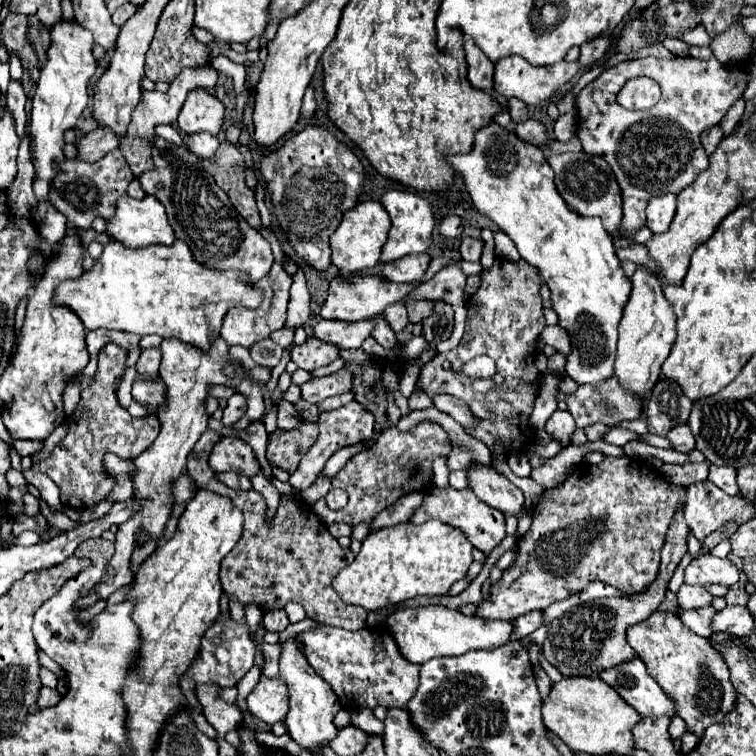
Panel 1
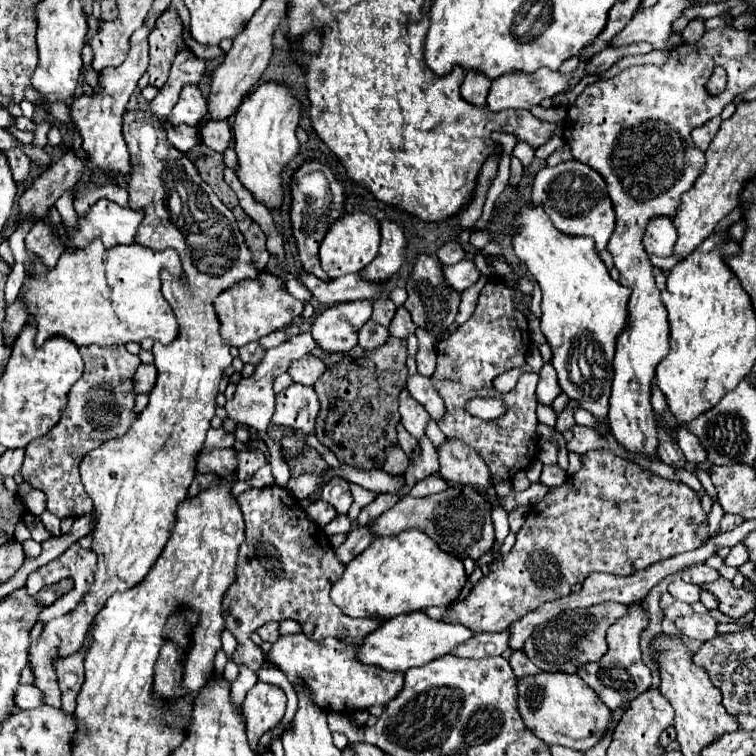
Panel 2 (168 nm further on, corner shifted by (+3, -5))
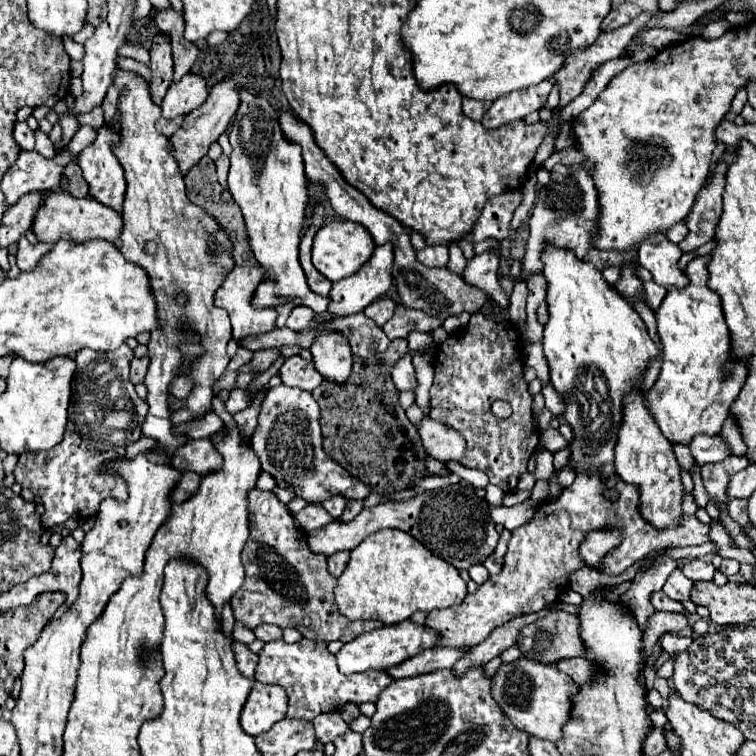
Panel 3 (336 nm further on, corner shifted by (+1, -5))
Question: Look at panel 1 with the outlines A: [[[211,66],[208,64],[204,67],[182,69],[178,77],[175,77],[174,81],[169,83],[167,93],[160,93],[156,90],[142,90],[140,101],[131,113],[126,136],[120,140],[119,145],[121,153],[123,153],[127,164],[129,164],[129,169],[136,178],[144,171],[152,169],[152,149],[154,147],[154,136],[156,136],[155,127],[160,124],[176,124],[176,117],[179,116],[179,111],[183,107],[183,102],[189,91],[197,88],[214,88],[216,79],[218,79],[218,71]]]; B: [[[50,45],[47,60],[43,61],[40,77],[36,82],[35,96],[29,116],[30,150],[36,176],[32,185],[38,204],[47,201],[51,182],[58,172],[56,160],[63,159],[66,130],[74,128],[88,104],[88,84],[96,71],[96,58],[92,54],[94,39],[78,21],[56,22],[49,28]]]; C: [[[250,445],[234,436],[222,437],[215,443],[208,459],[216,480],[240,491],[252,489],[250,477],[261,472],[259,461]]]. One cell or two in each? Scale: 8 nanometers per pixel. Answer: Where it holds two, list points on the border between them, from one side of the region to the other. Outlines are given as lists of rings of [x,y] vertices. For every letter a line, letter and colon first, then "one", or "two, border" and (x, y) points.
A: one
B: one
C: two, border (215, 472), (231, 470), (249, 478)

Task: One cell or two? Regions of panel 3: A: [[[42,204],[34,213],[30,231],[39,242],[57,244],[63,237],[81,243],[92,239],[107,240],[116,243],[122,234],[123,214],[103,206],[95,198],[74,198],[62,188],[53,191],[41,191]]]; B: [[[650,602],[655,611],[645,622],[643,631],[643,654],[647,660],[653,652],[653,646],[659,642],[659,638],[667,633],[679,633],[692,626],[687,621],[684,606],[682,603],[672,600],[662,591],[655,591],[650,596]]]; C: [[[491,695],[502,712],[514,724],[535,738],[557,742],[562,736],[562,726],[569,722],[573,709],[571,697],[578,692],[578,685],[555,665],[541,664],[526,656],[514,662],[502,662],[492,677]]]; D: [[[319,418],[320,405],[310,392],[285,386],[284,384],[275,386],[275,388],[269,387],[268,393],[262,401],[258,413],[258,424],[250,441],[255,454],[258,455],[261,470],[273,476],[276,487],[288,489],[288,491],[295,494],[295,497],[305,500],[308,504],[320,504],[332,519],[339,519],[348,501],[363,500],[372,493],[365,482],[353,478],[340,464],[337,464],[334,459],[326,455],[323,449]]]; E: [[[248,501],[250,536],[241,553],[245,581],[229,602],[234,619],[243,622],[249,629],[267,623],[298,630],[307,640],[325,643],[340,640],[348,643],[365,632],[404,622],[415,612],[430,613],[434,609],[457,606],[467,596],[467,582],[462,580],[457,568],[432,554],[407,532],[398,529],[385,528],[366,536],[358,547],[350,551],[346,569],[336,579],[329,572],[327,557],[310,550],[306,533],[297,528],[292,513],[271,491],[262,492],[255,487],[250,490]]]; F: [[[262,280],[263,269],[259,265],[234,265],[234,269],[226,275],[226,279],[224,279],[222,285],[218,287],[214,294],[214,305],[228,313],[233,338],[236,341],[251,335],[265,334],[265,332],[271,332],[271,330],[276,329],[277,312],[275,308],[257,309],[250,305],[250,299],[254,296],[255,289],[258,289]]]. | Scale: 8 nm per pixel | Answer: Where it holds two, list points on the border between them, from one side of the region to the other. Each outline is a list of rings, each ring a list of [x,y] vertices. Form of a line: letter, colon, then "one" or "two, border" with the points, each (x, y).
A: one
B: two, border (655, 611), (663, 610), (684, 613)
C: one
D: two, border (349, 500), (337, 494), (328, 497), (321, 505)
E: two, border (337, 579), (333, 587), (334, 603), (343, 616), (352, 620), (377, 619), (384, 625)
F: one

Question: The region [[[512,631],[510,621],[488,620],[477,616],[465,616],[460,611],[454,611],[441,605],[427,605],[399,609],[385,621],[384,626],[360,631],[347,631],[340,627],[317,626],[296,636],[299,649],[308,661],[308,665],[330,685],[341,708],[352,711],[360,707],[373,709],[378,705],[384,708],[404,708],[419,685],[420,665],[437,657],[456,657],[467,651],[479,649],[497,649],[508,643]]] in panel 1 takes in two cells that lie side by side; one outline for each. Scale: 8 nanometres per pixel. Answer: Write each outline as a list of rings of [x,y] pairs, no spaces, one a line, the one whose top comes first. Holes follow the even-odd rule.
[[[427,605],[399,609],[385,621],[400,656],[411,664],[422,665],[437,657],[456,657],[467,651],[479,649],[497,649],[500,645],[508,643],[512,631],[510,621],[488,620],[477,616],[465,616],[460,611],[454,611],[441,605]]]
[[[317,626],[311,629],[307,629],[307,631],[303,631],[303,633],[299,633],[296,636],[296,640],[299,642],[299,649],[303,652],[303,656],[308,661],[308,665],[311,665],[311,668],[319,674],[323,680],[330,685],[332,692],[336,695],[336,700],[341,704],[341,708],[347,709],[347,711],[352,711],[354,709],[358,709],[360,707],[368,707],[368,709],[373,709],[378,705],[383,705],[384,708],[404,708],[404,705],[407,705],[409,699],[411,699],[412,695],[415,695],[415,690],[419,685],[419,672],[420,666],[416,664],[411,664],[409,661],[404,660],[402,656],[400,656],[399,648],[396,648],[395,641],[392,640],[391,635],[388,633],[388,629],[385,626],[376,627],[374,630],[369,628],[360,629],[360,631],[347,631],[341,629],[340,627],[332,627],[332,626]]]

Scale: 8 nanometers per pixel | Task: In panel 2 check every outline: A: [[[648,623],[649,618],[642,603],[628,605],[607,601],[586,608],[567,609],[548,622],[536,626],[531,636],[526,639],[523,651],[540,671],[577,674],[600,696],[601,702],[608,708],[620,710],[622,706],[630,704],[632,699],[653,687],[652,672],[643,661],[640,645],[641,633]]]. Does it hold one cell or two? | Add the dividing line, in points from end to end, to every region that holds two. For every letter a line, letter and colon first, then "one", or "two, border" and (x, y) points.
A: two, border (629, 605), (627, 612), (608, 628), (607, 648), (603, 656), (584, 663), (577, 673)

